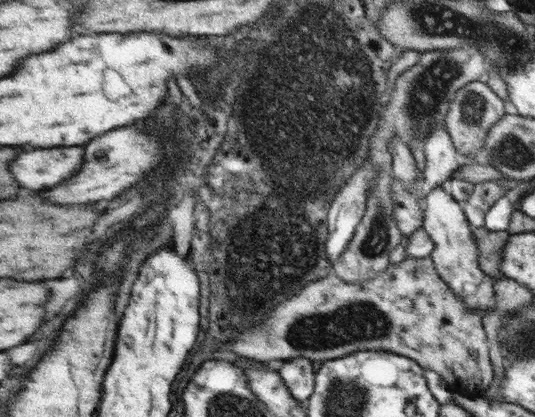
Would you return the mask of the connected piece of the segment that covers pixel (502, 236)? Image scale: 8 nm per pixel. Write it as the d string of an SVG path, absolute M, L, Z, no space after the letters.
M484 227L475 228L475 245L479 248L478 266L491 278L503 279L499 266L502 265L503 246L509 238L507 231L489 231Z

